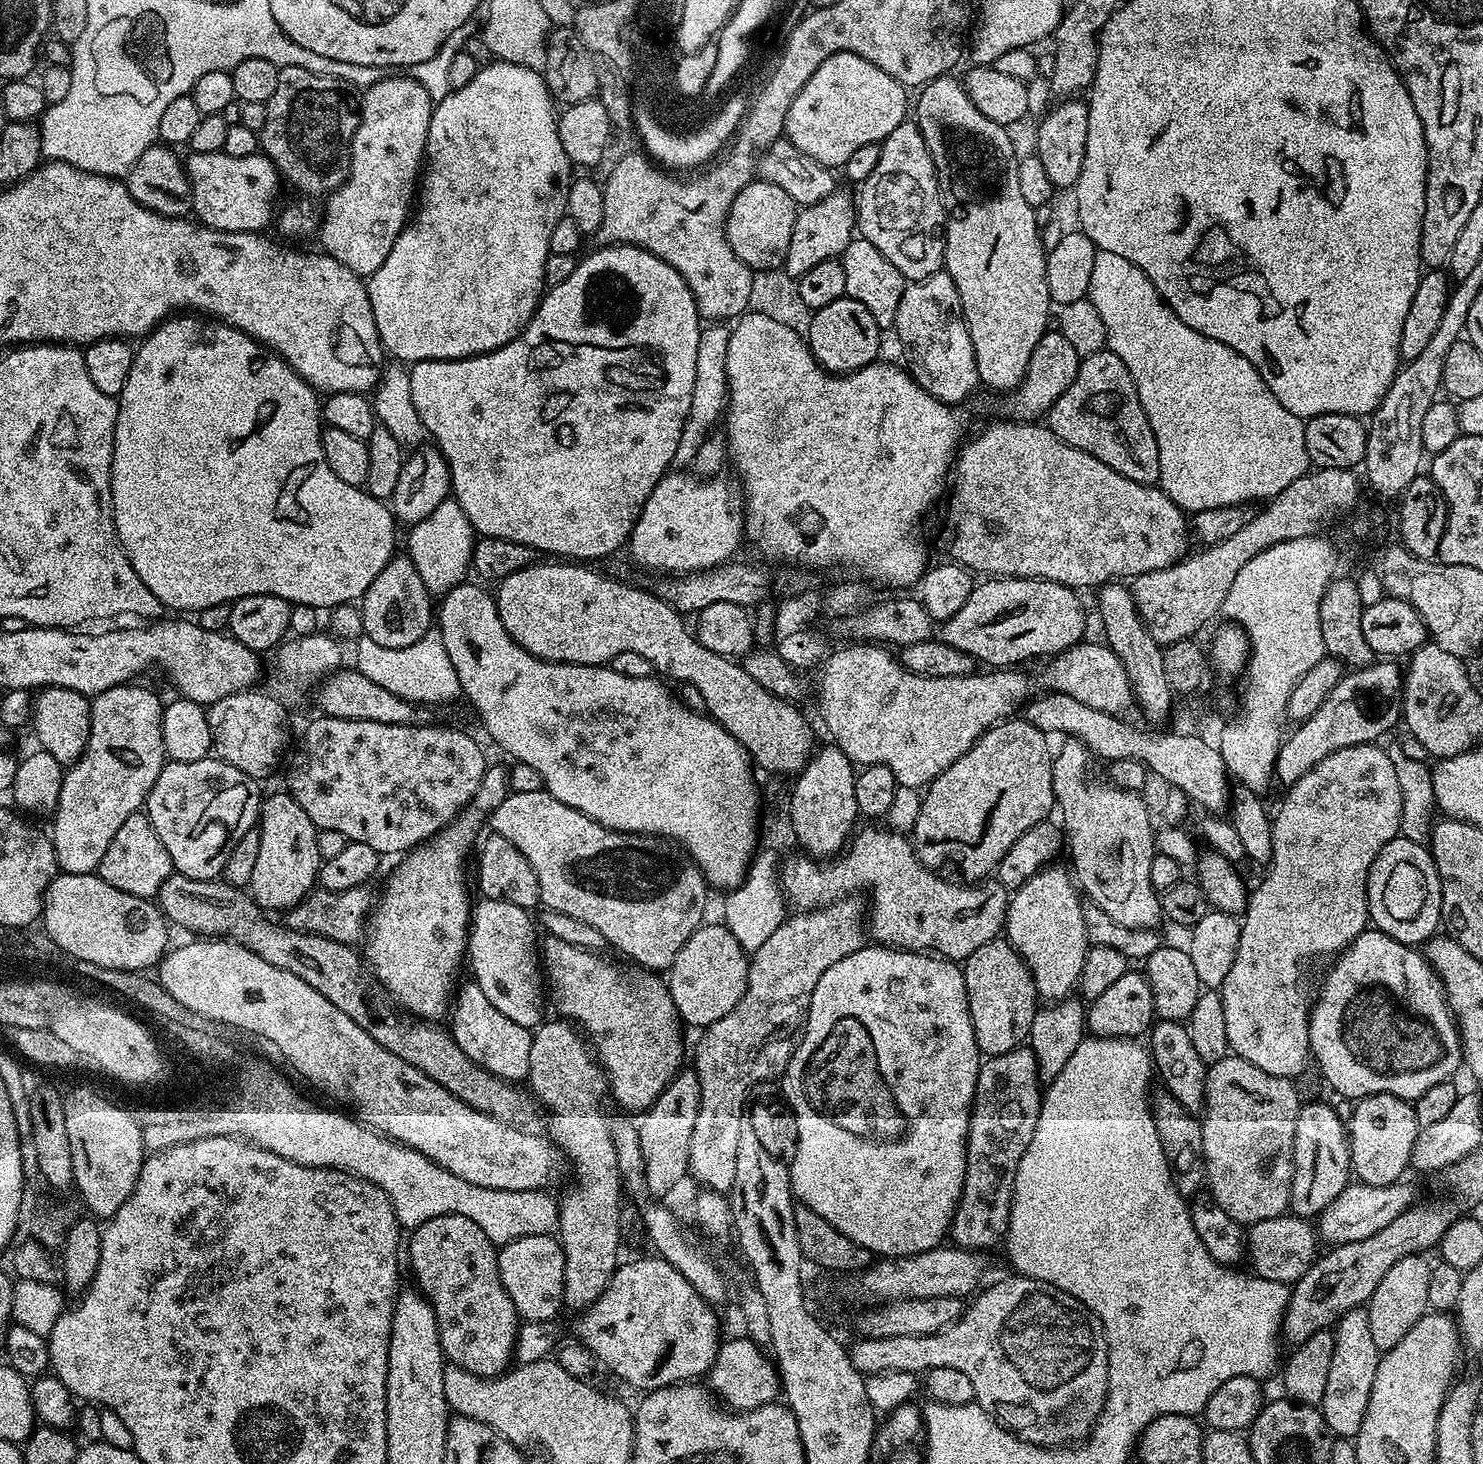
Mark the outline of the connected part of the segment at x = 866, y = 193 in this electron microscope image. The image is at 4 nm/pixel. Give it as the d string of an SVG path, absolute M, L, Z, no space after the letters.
M906 118L879 143L878 166L870 170L870 178L860 185L860 196L855 201L856 227L859 235L870 246L876 247L904 276L905 281L926 279L944 267L944 230L946 213L940 194L940 184L936 181L936 167L926 150L926 142L915 119Z

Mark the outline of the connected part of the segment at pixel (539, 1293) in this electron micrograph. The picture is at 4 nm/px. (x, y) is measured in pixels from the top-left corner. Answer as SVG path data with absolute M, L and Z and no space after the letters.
M555 1235L527 1236L518 1238L514 1242L503 1245L498 1252L498 1270L510 1298L514 1302L517 1313L524 1320L556 1320L560 1304L565 1303L564 1298L564 1250L560 1247L559 1239Z

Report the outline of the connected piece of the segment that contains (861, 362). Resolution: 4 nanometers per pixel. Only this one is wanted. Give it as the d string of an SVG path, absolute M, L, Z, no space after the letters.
M844 295L830 306L822 306L811 313L812 321L806 331L808 349L814 354L816 361L833 374L857 372L868 364L877 363L880 352L880 336L882 330L878 322L862 302L854 302L854 298Z

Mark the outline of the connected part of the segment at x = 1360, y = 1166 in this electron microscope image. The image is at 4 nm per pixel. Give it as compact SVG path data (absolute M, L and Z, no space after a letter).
M1374 1094L1363 1096L1351 1105L1352 1117L1347 1117L1348 1149L1352 1152L1351 1175L1361 1184L1370 1186L1390 1186L1401 1179L1404 1171L1409 1171L1412 1163L1412 1151L1418 1125L1416 1123L1416 1109L1413 1101L1403 1100L1394 1094Z

